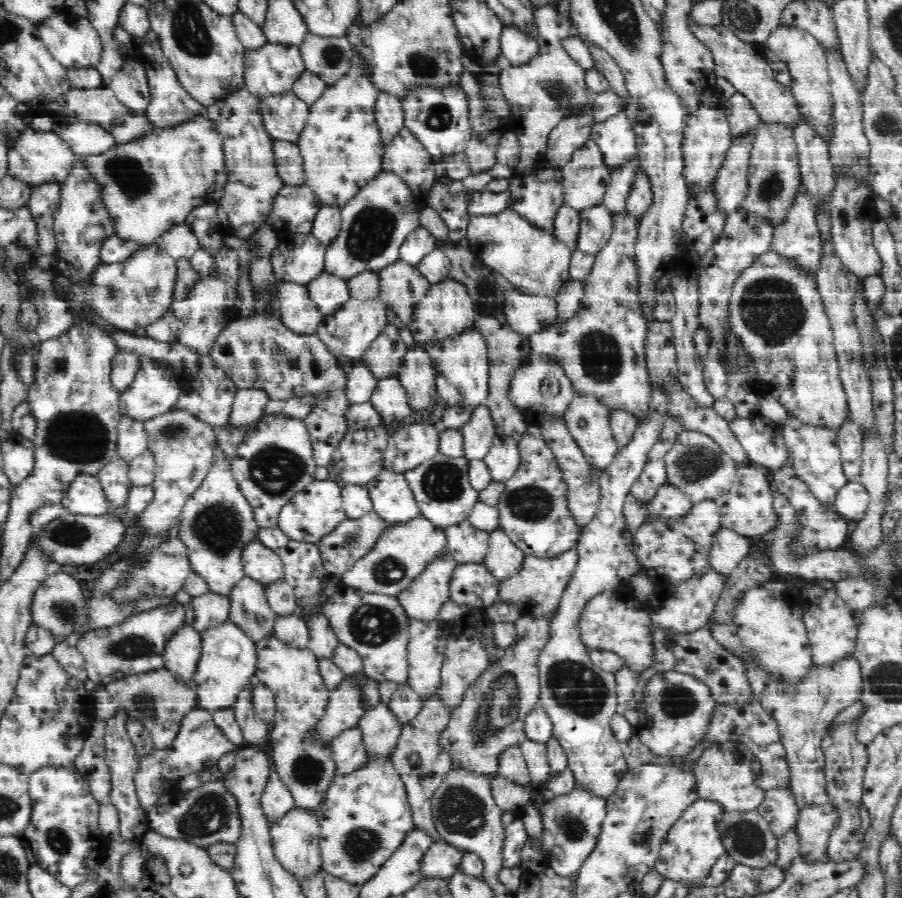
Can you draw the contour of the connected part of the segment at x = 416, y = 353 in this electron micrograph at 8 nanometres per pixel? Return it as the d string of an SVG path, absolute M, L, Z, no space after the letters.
M412 347L396 373L408 395L410 408L423 409L438 397L435 377L429 358L421 347Z

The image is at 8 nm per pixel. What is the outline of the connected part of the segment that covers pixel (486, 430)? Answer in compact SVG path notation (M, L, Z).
M484 403L478 405L472 422L463 426L461 431L464 433L464 457L471 462L484 461L496 436L490 413Z

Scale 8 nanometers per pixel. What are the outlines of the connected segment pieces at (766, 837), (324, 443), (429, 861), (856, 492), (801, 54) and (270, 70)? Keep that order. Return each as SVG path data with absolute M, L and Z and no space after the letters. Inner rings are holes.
M757 810L724 812L719 818L717 829L723 847L737 864L762 870L773 866L777 859L777 838L771 833L767 820Z
M258 315L252 319L236 319L212 341L208 356L212 358L215 366L226 374L226 377L239 388L263 388L270 393L274 400L288 400L290 398L306 398L310 396L315 400L312 410L304 418L303 423L308 428L313 444L313 457L318 467L327 467L350 431L348 423L348 410L352 402L346 394L348 370L342 369L341 362L334 356L328 347L316 334L300 335L290 331L280 319Z
M431 844L426 854L420 859L418 874L424 880L449 881L453 872L461 866L461 852L453 845Z
M848 482L838 493L831 512L848 522L858 523L865 518L868 501L869 496L862 483Z
M778 28L768 38L767 42L770 51L776 55L778 61L782 62L790 73L790 86L788 87L796 107L800 112L804 123L810 127L816 136L824 144L832 142L834 134L834 104L833 95L831 94L831 85L829 73L827 72L826 56L820 40L812 37L804 30L796 30L795 28Z
M269 43L257 52L247 52L246 64L245 83L250 88L250 91L256 94L261 100L269 96L269 94L292 91L293 85L300 79L300 76L307 71L300 45Z

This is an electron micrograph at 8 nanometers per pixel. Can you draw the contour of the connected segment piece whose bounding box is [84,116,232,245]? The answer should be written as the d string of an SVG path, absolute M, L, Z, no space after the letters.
M204 116L176 130L154 128L154 136L126 146L115 145L106 154L84 158L84 163L88 165L97 181L105 186L104 201L108 205L110 215L116 221L118 236L148 245L167 230L184 223L194 207L219 204L232 180L224 154L223 137L218 132L215 122L204 119Z

